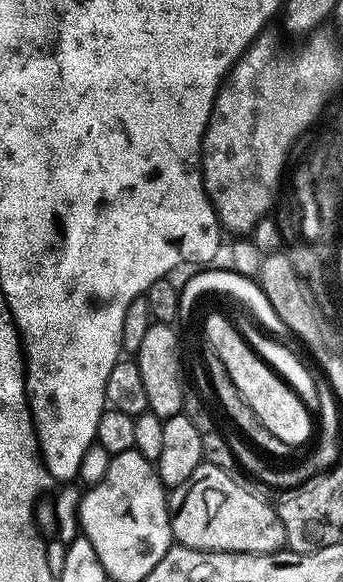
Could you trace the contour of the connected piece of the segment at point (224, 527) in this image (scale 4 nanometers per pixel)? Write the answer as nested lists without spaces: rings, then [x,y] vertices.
[[[202,462],[195,470],[181,505],[171,512],[173,539],[182,548],[194,548],[200,552],[276,552],[285,544],[285,531],[277,517],[277,509],[261,496],[248,492],[241,480],[231,478],[219,466]]]

